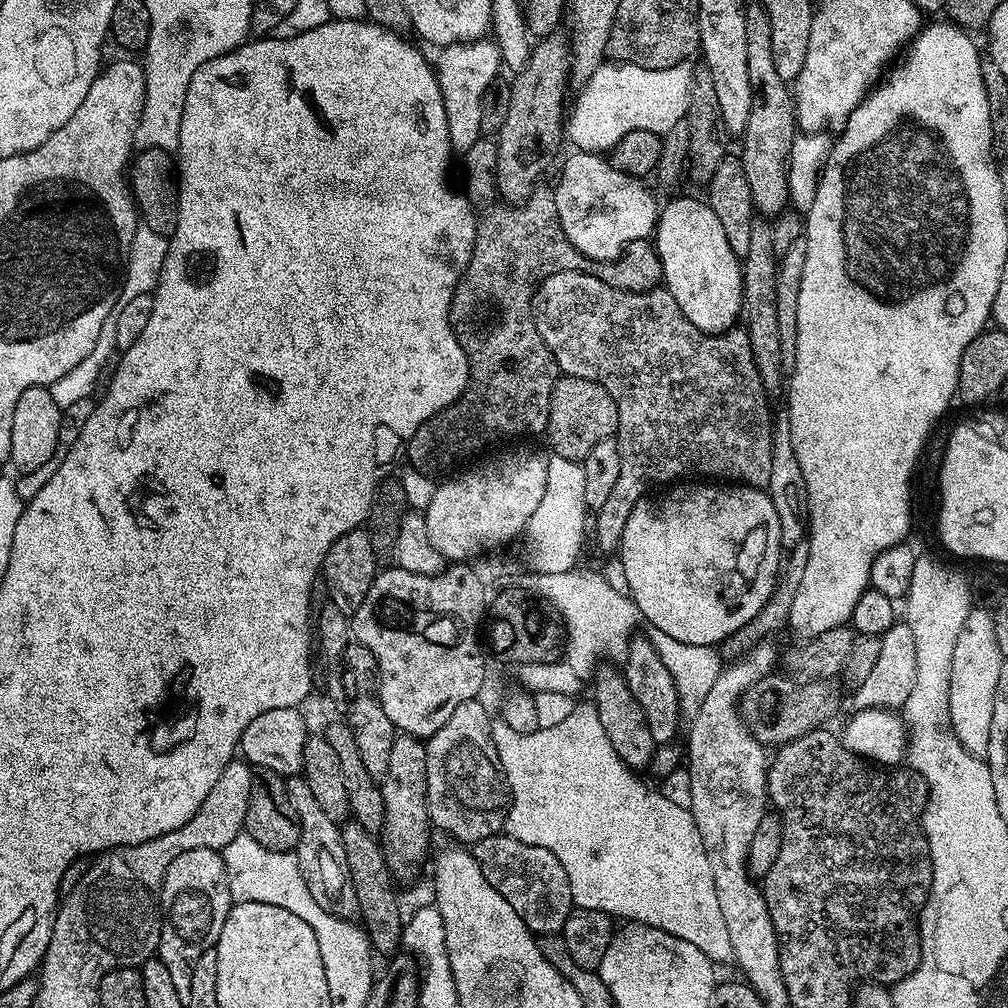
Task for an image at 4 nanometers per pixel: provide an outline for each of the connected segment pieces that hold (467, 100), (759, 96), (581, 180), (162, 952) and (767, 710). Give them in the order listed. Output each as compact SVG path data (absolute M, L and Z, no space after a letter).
M492 38L445 44L434 56L436 81L442 90L442 102L446 106L446 124L450 130L450 142L457 153L463 154L477 142L482 133L482 94L490 82L502 71L500 50Z
M758 2L749 3L744 10L746 18L746 70L750 70L750 90L752 91L752 105L748 111L746 126L742 133L744 145L738 152L742 162L742 170L746 174L746 182L750 182L752 207L761 217L775 218L789 207L788 194L788 159L790 150L794 146L794 138L798 134L796 123L796 102L793 89L789 81L784 80L774 67L774 50L770 46L770 18L766 10Z
M595 152L571 153L573 156L564 164L560 172L560 181L554 184L558 218L562 222L562 230L571 244L594 261L616 261L626 248L635 240L648 240L653 235L658 215L658 203L652 197L643 179L628 176L612 164L611 159Z
M215 848L186 850L186 854L178 854L178 858L170 862L170 870L166 870L160 898L164 909L158 958L166 966L166 970L170 970L170 978L174 981L178 994L188 1001L194 962L198 962L198 958L202 958L206 950L215 948L234 903L224 873L223 855Z
M769 674L754 682L754 686L747 688L740 700L740 717L744 719L744 725L754 734L758 743L765 746L788 744L827 725L824 723L839 710L840 688L842 689L839 679L801 682L787 675L776 675Z

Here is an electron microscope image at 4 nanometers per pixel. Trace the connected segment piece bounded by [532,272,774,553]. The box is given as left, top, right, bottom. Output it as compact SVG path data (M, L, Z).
M559 272L550 274L541 280L532 293L532 324L540 335L540 340L550 349L553 362L563 375L574 378L590 378L598 382L614 398L614 406L618 406L618 426L614 437L620 448L622 458L622 474L618 482L606 497L606 506L602 506L596 513L596 544L604 552L615 553L620 546L622 530L626 530L626 518L630 518L630 510L641 498L647 497L648 491L655 484L671 485L673 482L683 481L685 478L711 478L716 482L735 482L749 488L767 489L770 482L771 446L774 423L774 413L768 409L769 393L764 391L762 378L758 374L758 366L754 366L754 354L750 350L750 338L743 327L733 326L727 332L703 332L682 314L678 302L674 302L668 289L657 286L649 292L627 292L618 290L614 286L606 286L596 275L586 272Z

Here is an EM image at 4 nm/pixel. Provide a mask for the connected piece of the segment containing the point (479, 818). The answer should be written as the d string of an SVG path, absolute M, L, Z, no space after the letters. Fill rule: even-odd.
M479 699L470 702L462 702L462 706L458 706L458 710L454 710L454 714L450 714L450 718L446 722L446 726L442 726L442 730L438 730L426 740L426 798L428 799L428 819L433 825L436 824L448 836L453 836L453 841L459 842L464 846L477 844L482 838L490 838L497 835L503 829L504 820L508 817L508 805L510 803L510 789L505 781L503 772L500 771L500 759L496 753L494 746L494 738L492 737L492 720L486 709L480 705Z

